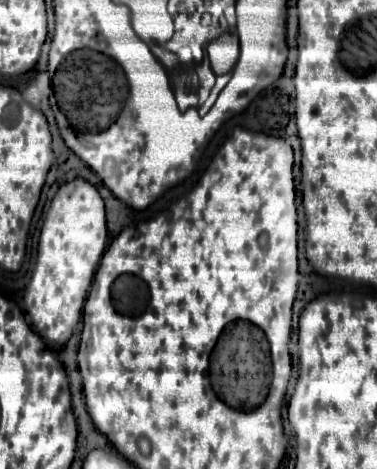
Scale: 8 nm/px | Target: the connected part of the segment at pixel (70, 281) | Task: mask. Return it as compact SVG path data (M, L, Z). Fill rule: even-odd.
M82 177L62 183L42 225L36 267L24 291L24 309L30 315L34 331L48 345L60 349L74 333L106 241L106 213L98 189Z

